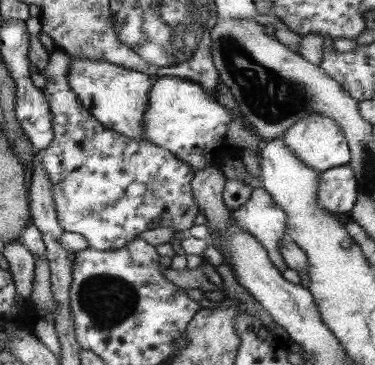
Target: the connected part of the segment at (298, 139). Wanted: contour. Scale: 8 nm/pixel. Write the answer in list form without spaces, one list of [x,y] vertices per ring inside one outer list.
[[[310,114],[293,123],[283,135],[284,145],[296,155],[302,163],[317,169],[319,173],[328,168],[348,165],[351,161],[351,152],[347,139],[338,122],[322,114]]]

